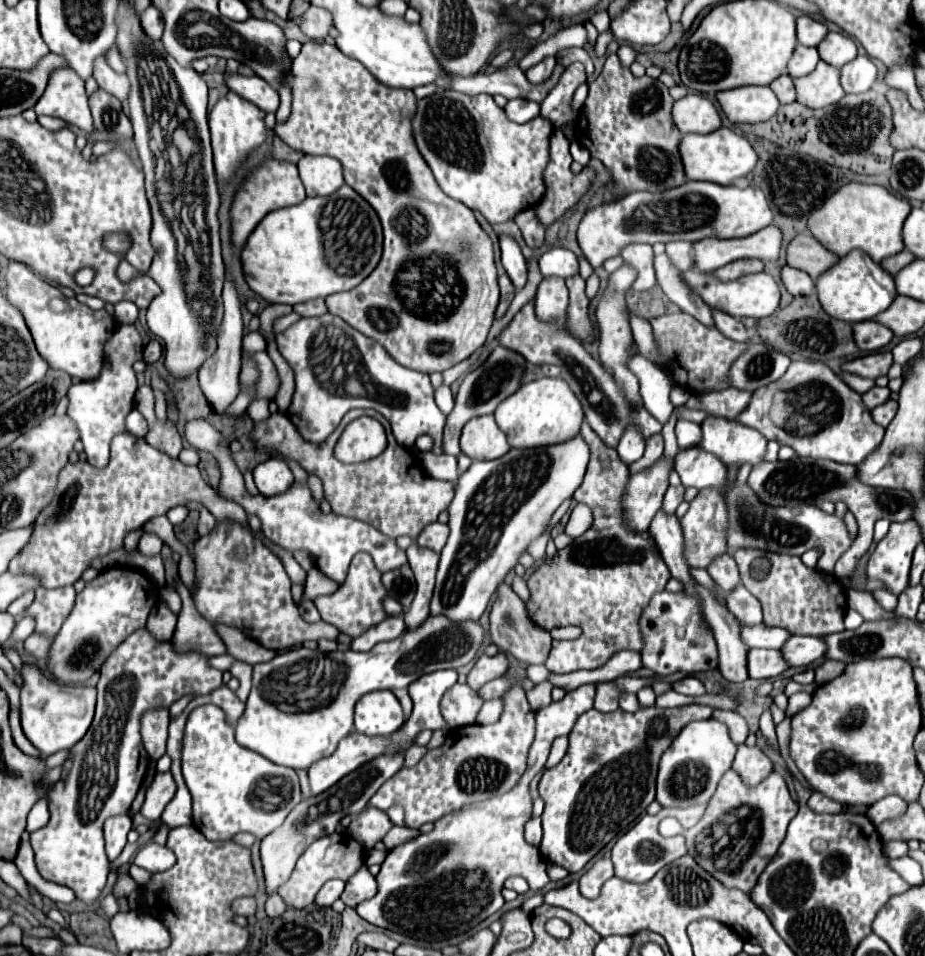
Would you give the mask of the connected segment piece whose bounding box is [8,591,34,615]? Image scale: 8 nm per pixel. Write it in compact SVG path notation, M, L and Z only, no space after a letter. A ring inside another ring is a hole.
M26 591L22 597L18 597L18 599L8 607L8 613L10 613L10 615L20 615L32 601L34 601L34 591Z

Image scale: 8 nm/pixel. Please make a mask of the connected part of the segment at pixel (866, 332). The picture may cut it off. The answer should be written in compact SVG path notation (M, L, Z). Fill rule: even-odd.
M862 321L854 323L854 339L862 351L872 353L886 347L894 339L894 333L876 321Z

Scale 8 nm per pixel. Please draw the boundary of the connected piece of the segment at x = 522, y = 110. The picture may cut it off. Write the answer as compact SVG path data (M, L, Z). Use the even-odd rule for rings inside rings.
M514 99L514 101L506 103L504 111L506 111L506 117L514 123L528 123L530 119L538 117L540 105L536 101L528 101L528 99Z

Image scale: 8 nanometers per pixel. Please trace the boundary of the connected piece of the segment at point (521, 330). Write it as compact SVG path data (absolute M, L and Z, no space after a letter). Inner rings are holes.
M530 301L528 305L524 305L516 313L516 317L498 335L498 341L504 347L524 355L526 361L532 363L532 365L544 365L544 363L558 365L562 369L562 379L566 379L566 383L578 395L588 425L594 429L594 433L604 443L608 443L608 447L616 447L618 445L620 435L626 429L626 423L630 423L630 419L636 419L636 423L640 425L640 431L642 431L642 435L646 439L650 435L660 433L660 429L662 429L660 421L654 419L646 409L642 409L638 413L632 413L628 403L626 403L626 399L620 395L614 377L600 363L596 363L596 359L570 333L558 331L554 325L550 327L548 323L542 323L542 321L536 319L536 315L534 315L534 301Z

